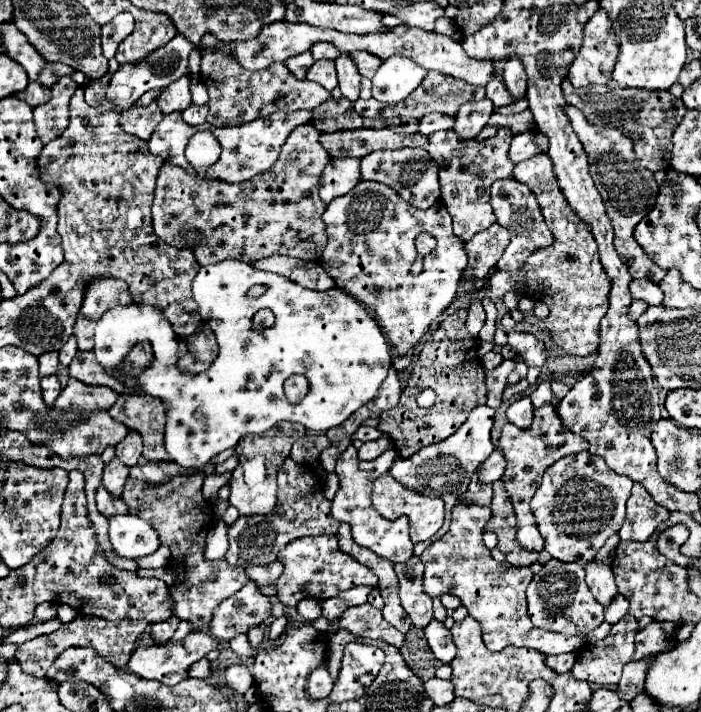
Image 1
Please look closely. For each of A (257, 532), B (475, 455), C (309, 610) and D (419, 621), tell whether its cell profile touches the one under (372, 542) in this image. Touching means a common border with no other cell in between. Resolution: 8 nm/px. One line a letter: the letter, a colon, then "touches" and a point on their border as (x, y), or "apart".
A: touches (333, 515)
B: touches (391, 464)
C: apart
D: touches (404, 561)

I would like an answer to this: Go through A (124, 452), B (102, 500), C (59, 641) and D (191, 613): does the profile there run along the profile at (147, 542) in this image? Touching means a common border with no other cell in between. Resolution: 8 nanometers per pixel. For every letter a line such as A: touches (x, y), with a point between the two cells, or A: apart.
A: apart
B: touches (117, 514)
C: apart
D: touches (147, 523)

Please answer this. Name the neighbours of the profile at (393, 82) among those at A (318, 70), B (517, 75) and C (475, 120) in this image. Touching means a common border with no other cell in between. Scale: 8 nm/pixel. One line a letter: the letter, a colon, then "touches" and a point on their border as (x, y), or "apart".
A: apart
B: apart
C: apart

